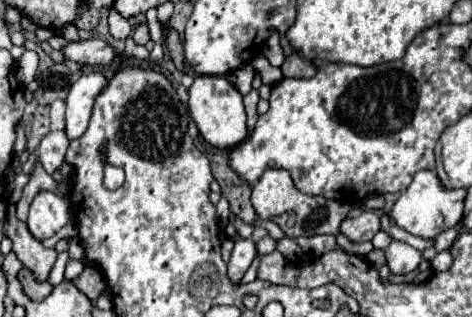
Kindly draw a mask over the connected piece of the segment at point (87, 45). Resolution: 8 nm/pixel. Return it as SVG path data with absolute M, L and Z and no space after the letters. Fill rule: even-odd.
M85 39L77 43L67 43L63 47L63 55L79 65L95 65L95 67L105 67L111 65L119 53L105 41L101 39Z

